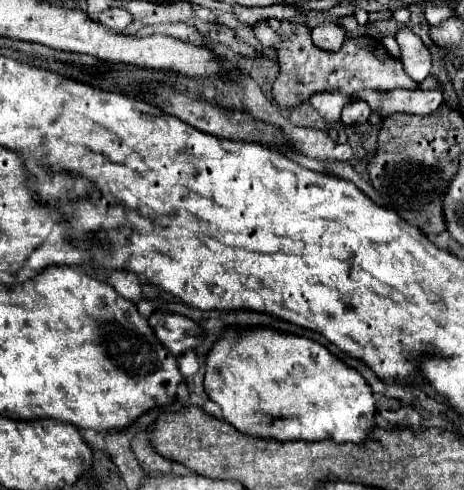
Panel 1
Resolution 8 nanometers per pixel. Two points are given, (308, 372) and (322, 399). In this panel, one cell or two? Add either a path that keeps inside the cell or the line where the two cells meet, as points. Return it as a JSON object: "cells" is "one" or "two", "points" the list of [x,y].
{"cells":"one","points":[[318,380],[316,393]]}

